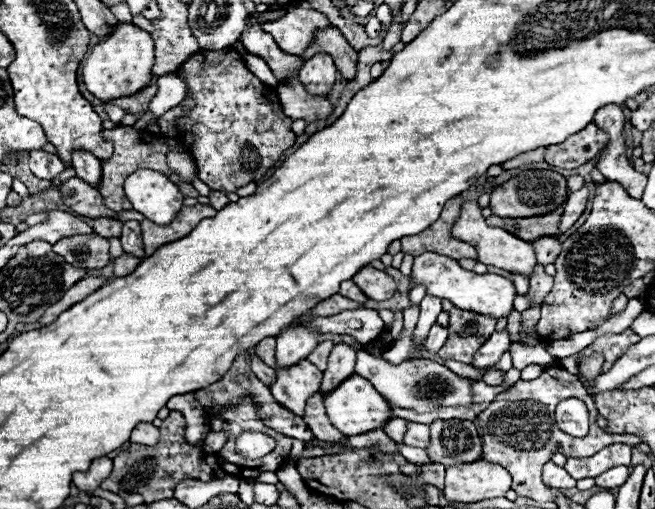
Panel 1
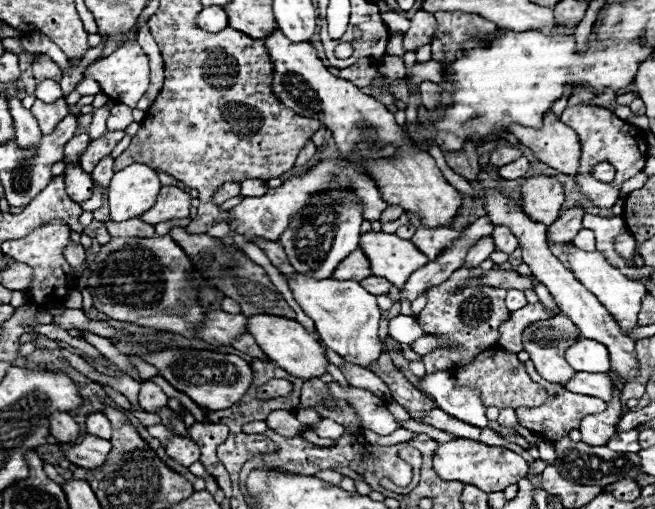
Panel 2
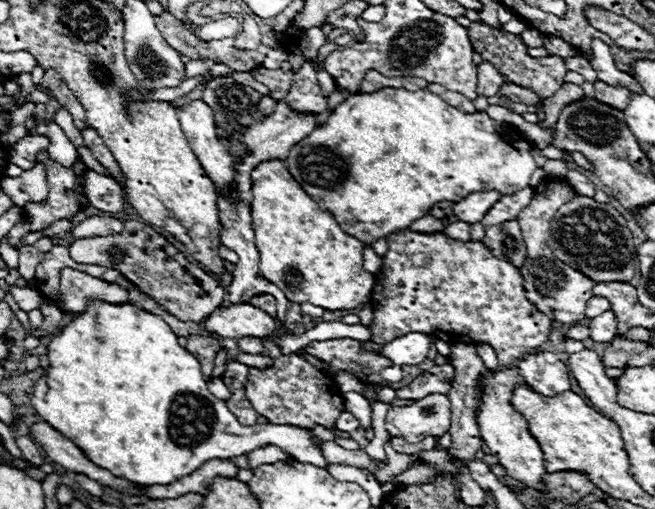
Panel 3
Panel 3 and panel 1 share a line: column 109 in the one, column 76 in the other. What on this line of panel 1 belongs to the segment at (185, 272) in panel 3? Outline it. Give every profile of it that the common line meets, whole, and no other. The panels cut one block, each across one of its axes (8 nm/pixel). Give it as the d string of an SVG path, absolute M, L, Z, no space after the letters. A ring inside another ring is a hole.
M68 236L54 244L54 252L76 268L102 268L110 262L108 240L92 236Z

